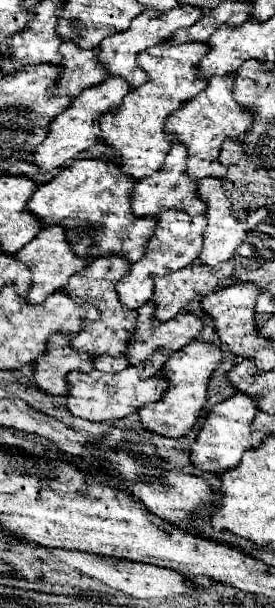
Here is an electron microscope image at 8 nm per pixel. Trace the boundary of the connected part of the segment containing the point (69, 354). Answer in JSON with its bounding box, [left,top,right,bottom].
[35,337,93,395]

